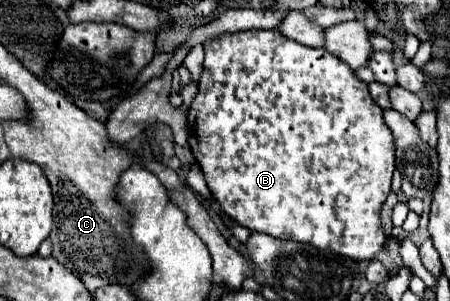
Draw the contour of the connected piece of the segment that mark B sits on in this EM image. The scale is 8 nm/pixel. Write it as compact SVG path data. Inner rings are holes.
M276 29L240 31L234 35L224 33L218 39L212 39L210 43L206 43L204 49L206 49L206 61L204 61L204 71L198 83L198 95L194 97L188 109L188 133L190 133L192 155L196 157L200 169L204 171L208 189L212 191L212 195L216 197L224 213L236 223L240 223L242 227L248 227L250 231L266 233L272 237L284 237L292 241L304 241L304 243L316 245L318 249L328 249L328 251L352 257L354 261L376 257L382 251L382 245L386 239L380 225L380 209L390 193L390 181L396 169L396 155L394 155L394 135L382 119L382 109L370 97L368 85L362 79L358 79L354 69L348 67L336 55L328 53L326 49L304 47L284 37Z

